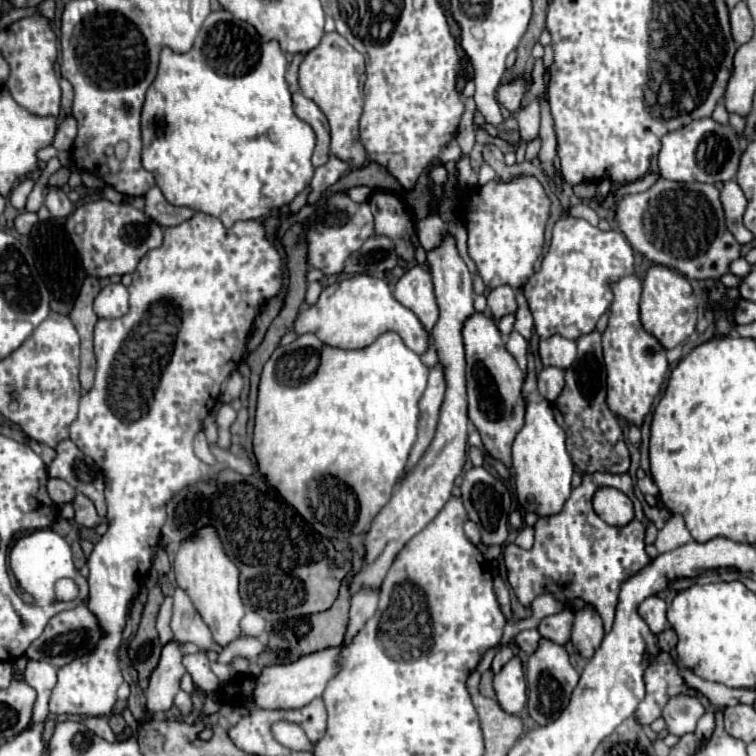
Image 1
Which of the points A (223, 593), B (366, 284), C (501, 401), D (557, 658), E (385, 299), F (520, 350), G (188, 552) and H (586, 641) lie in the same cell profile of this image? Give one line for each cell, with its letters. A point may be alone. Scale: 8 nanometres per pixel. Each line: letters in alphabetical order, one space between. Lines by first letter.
A G
B E
C
D
F
H

